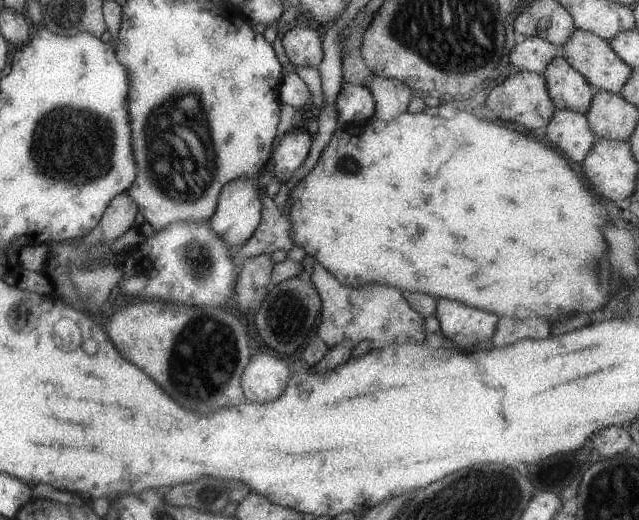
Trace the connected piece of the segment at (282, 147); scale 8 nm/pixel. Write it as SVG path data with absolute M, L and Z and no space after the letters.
M304 127L289 129L278 138L274 144L272 164L274 176L282 183L288 181L301 163L305 160L311 145L311 136Z

